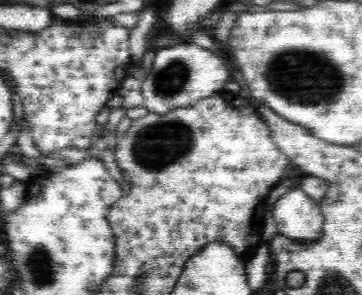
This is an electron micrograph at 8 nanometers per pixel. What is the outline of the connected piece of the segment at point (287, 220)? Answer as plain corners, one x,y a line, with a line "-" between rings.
298,186
284,194
274,206
277,232
290,239
309,243
315,241
323,227
321,206

